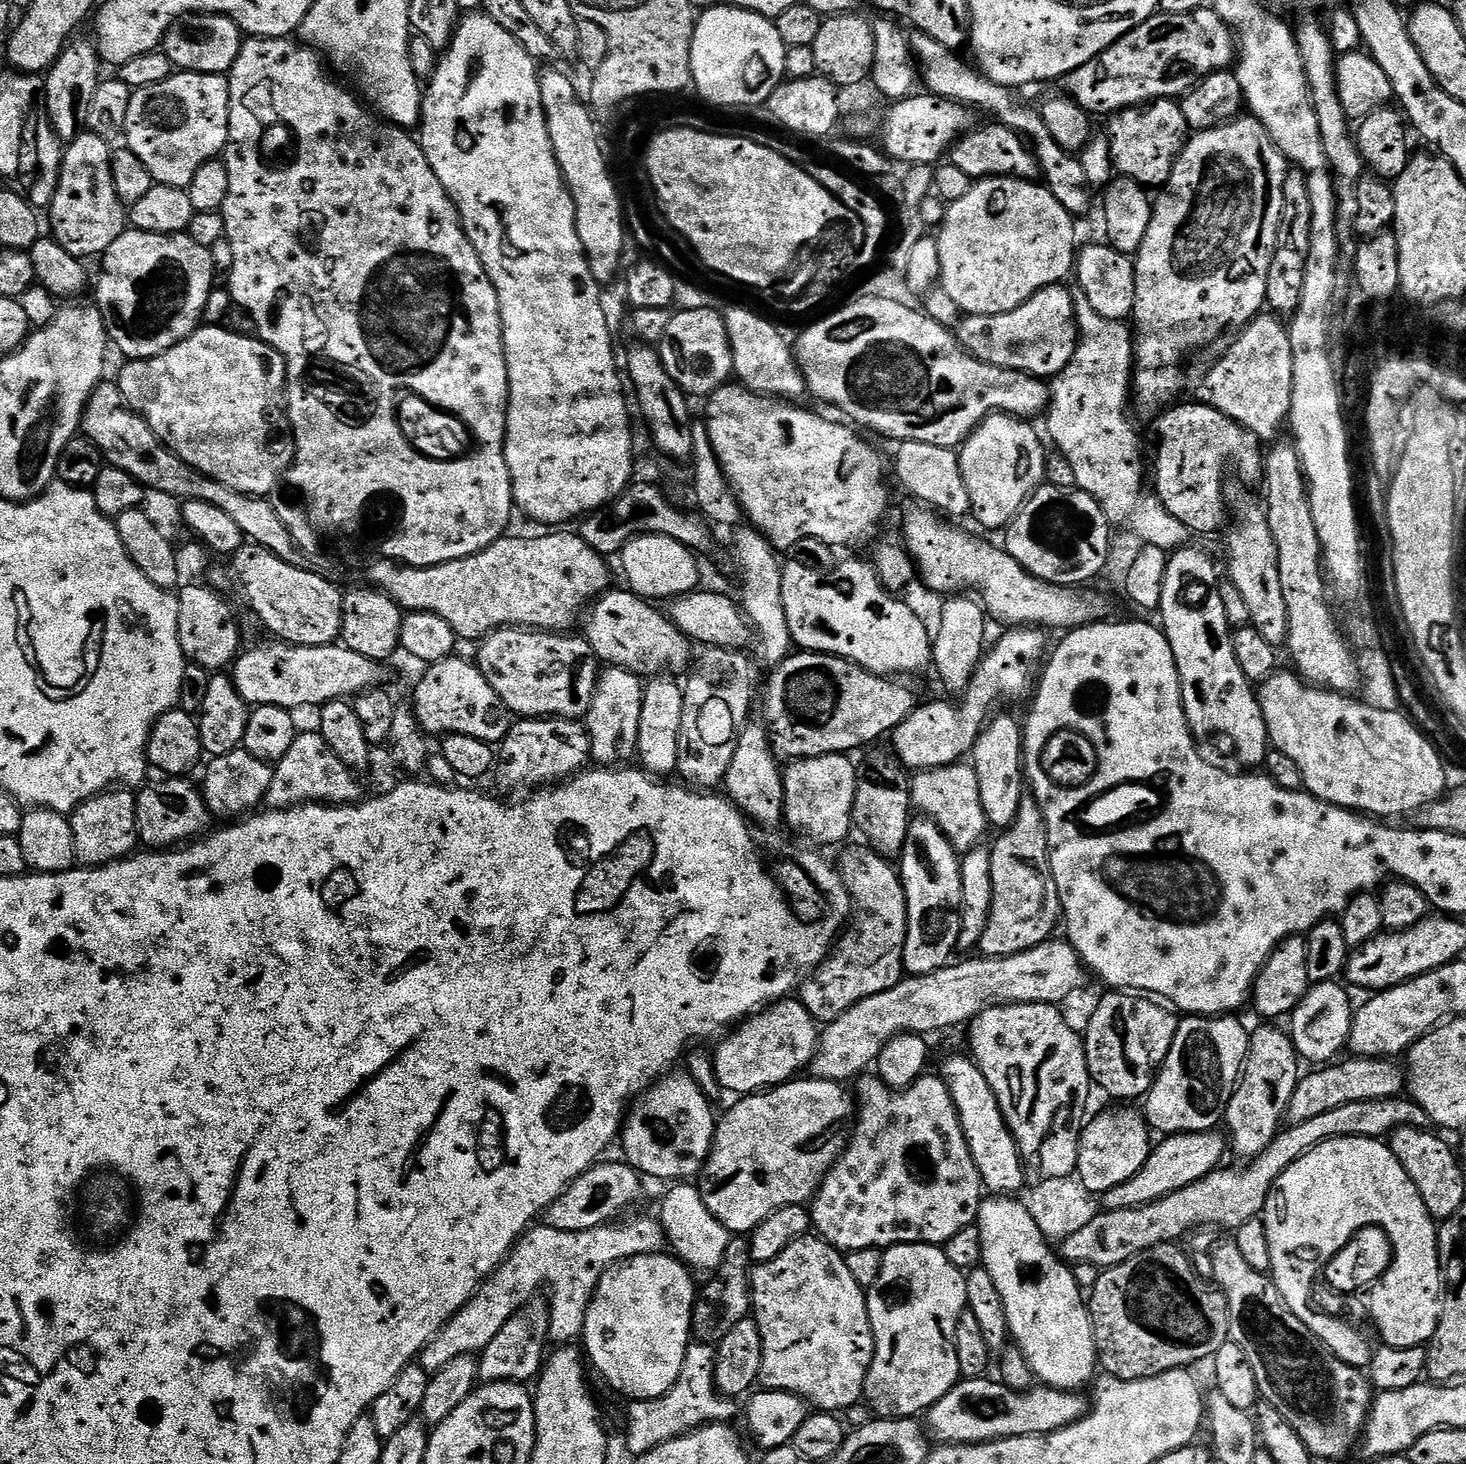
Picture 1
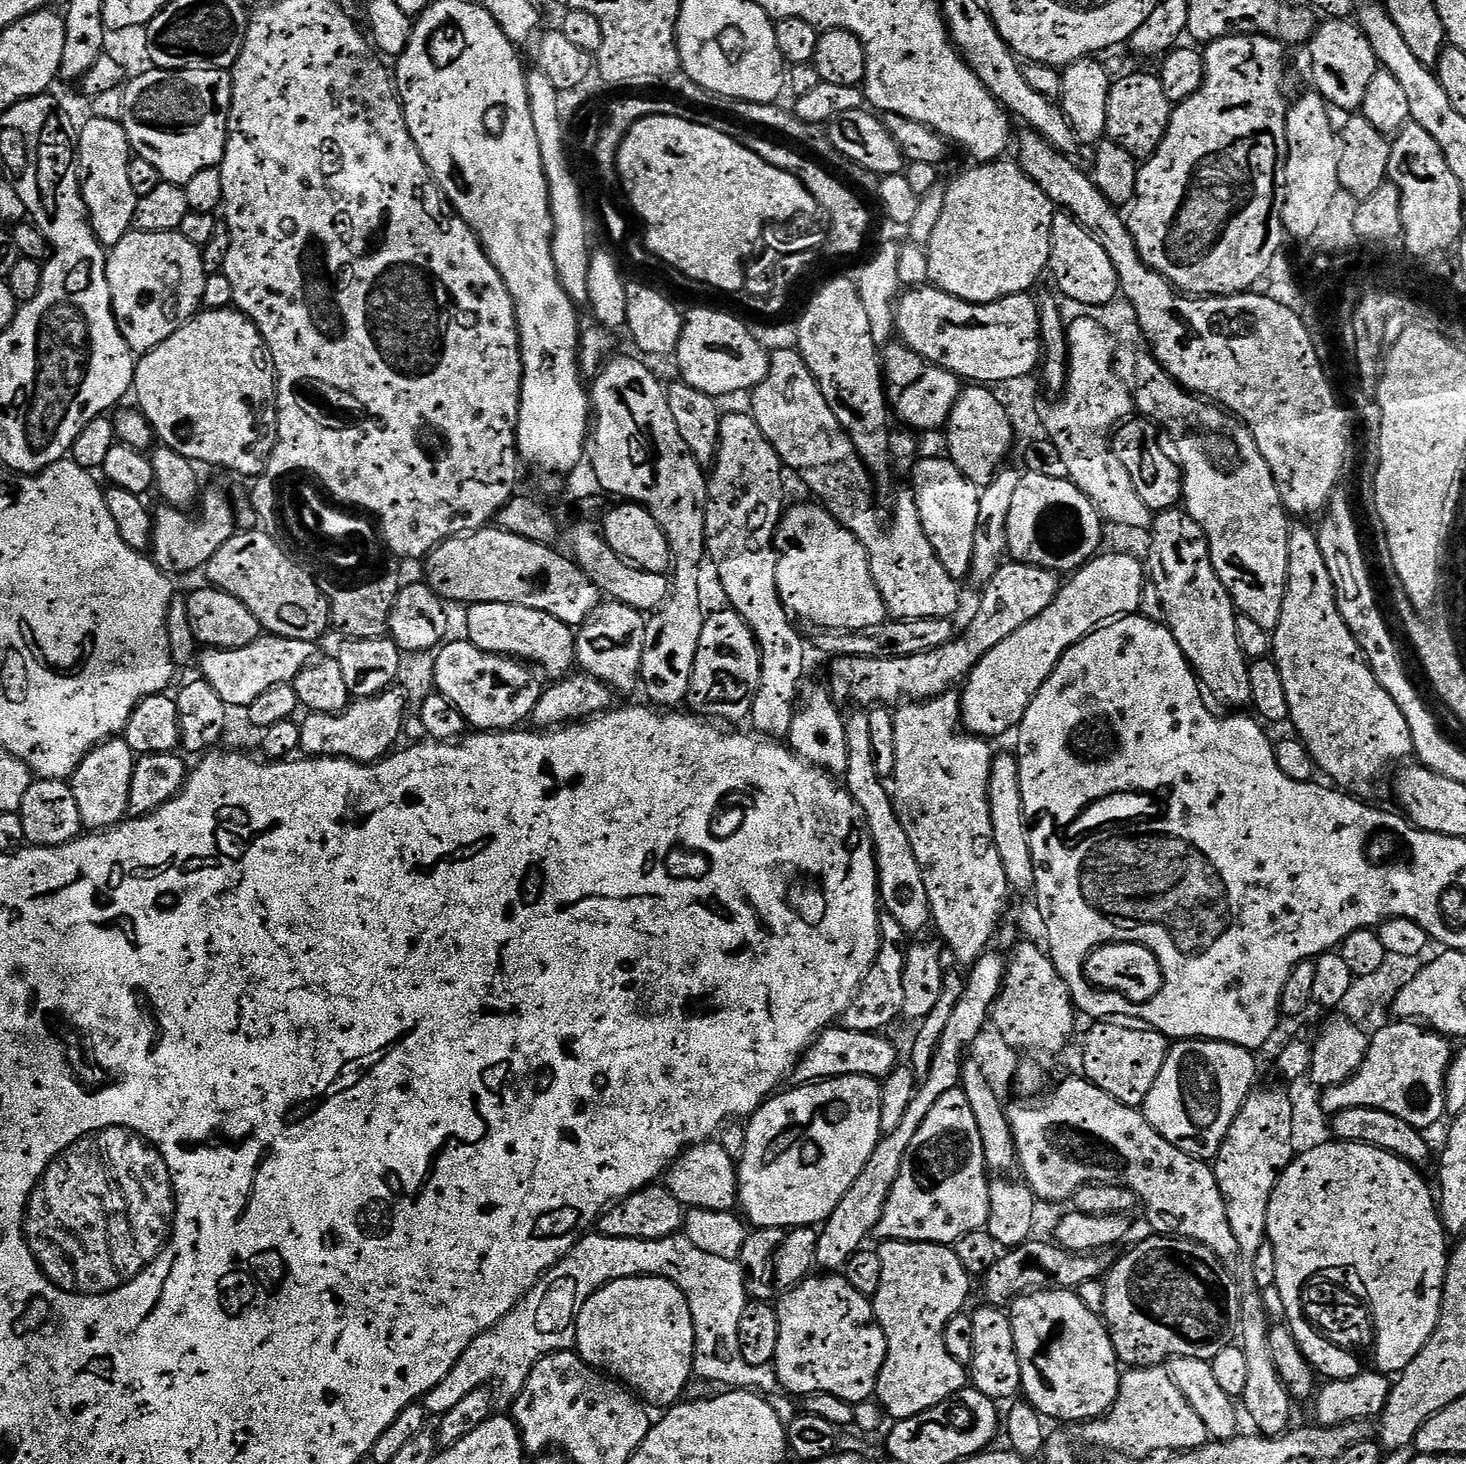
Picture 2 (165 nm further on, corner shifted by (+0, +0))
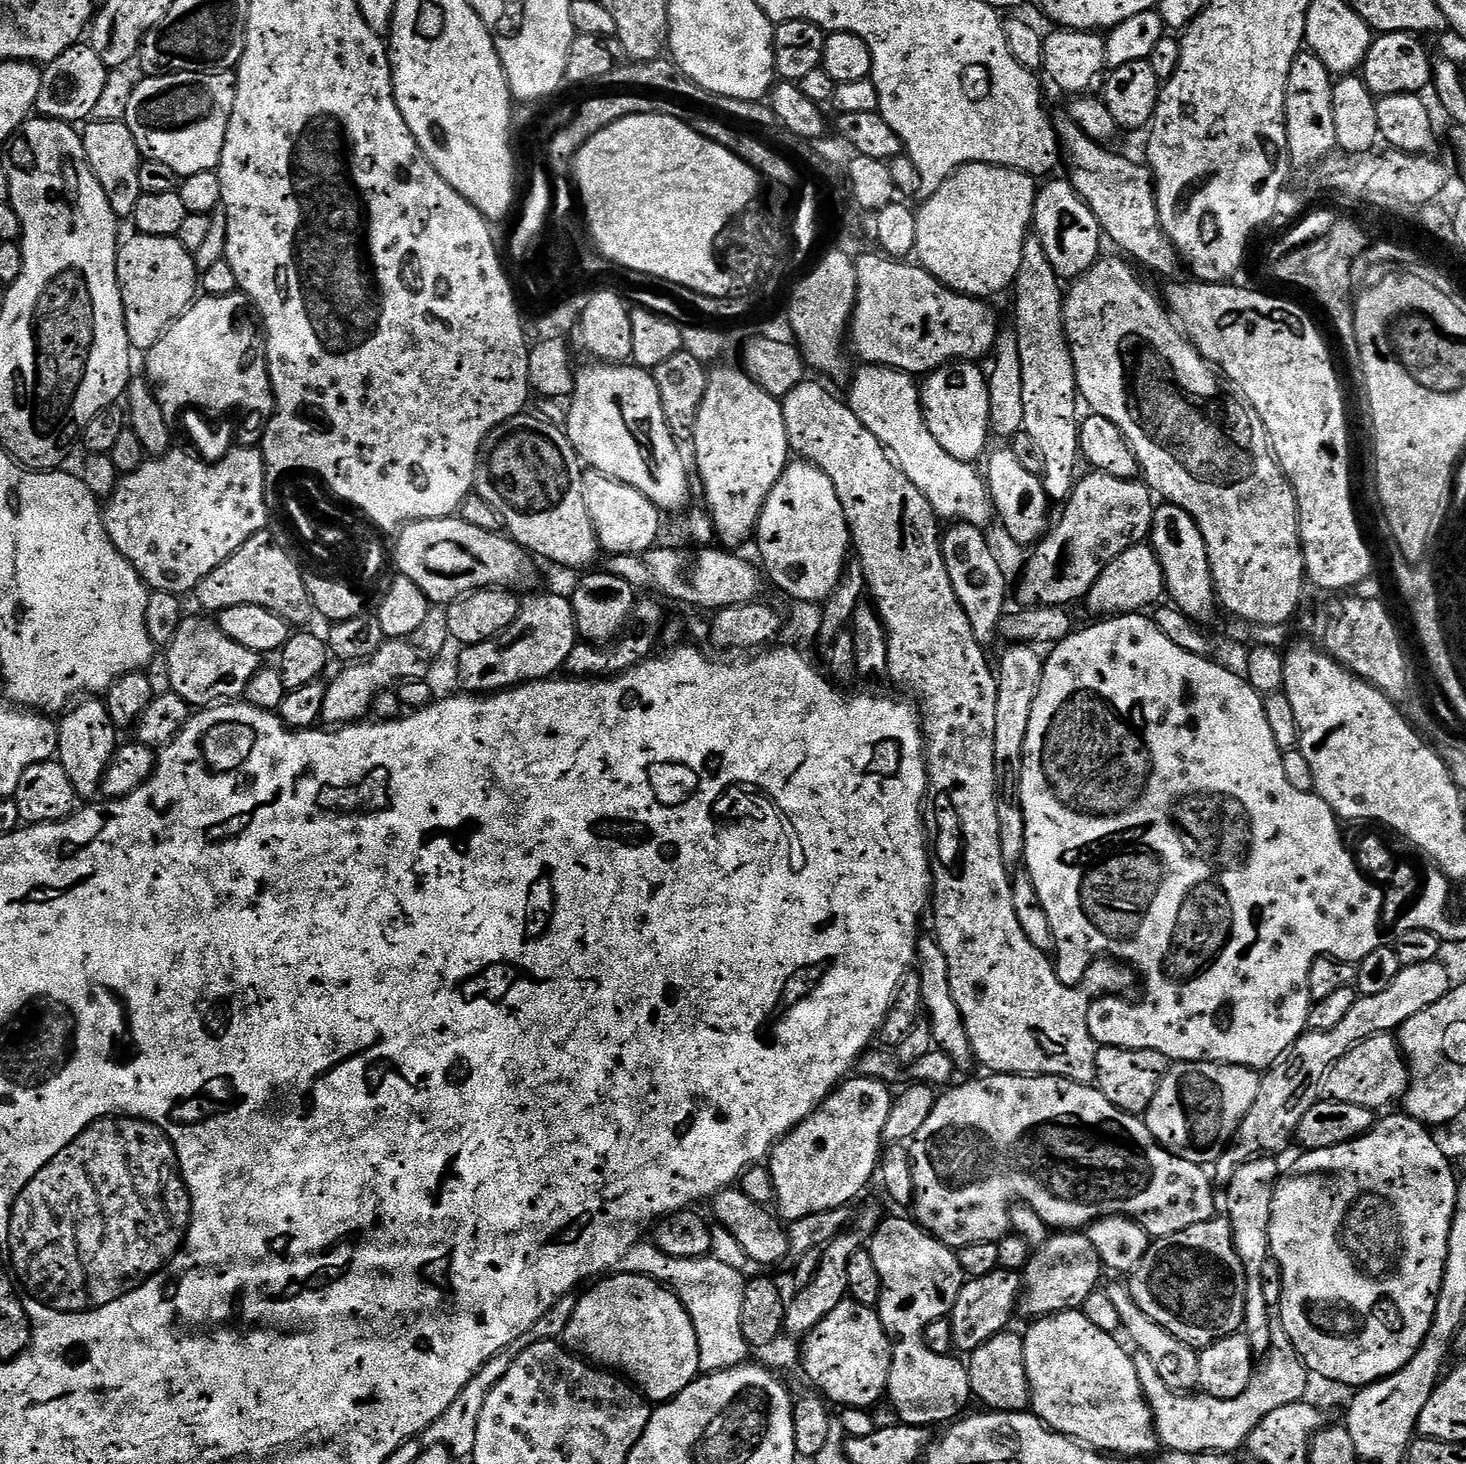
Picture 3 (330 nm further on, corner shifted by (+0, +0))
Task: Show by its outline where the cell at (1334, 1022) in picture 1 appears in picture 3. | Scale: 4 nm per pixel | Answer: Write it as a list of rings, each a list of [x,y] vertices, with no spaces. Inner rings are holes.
[[[1392,1034],[1371,1036],[1364,1040],[1350,1054],[1343,1057],[1328,1072],[1326,1092],[1331,1099],[1343,1104],[1353,1104],[1363,1108],[1381,1110],[1387,1104],[1401,1099],[1410,1087],[1410,1072],[1406,1067],[1406,1057]]]

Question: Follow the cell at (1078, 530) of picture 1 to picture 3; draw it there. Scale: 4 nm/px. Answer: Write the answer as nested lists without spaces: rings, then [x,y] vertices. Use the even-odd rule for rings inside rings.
[[[1011,447],[1000,448],[994,452],[987,457],[989,460],[986,479],[995,509],[998,511],[998,518],[1004,522],[1004,528],[1014,543],[1035,546],[1044,539],[1050,528],[1050,523],[1048,524],[1050,501],[1043,479],[1030,474],[1030,470],[1022,466],[1020,457]]]

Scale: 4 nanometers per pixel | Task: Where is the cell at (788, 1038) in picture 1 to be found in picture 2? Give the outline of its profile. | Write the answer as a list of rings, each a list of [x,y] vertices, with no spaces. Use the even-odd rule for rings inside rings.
[[[833,1026],[812,1044],[797,1064],[794,1080],[797,1085],[811,1084],[846,1075],[862,1075],[883,1080],[899,1065],[898,1052],[885,1035],[850,1031],[843,1026]]]

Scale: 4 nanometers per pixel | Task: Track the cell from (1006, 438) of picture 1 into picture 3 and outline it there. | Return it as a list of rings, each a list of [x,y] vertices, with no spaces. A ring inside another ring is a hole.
[[[960,362],[947,371],[931,373],[927,380],[928,385],[925,383],[922,388],[922,403],[930,434],[938,438],[938,446],[942,446],[946,454],[954,454],[959,460],[979,461],[979,456],[989,451],[988,432],[990,434],[992,428],[991,390],[985,369],[983,372],[975,363]]]

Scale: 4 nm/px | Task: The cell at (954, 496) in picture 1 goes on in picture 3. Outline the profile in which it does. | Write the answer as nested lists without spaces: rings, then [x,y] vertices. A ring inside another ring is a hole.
[[[959,522],[949,528],[951,529],[947,529],[943,535],[941,548],[951,584],[958,594],[960,605],[966,610],[975,638],[980,644],[991,646],[998,640],[999,626],[1006,614],[1006,598],[1010,596],[1008,580],[990,548],[985,536],[987,533],[983,529]]]

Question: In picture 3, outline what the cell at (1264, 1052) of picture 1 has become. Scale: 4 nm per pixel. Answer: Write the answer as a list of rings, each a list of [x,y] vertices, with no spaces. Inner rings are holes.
[[[1255,1158],[1241,1163],[1232,1178],[1232,1189],[1228,1192],[1227,1219],[1232,1221],[1232,1236],[1236,1249],[1244,1263],[1248,1276],[1248,1297],[1243,1331],[1257,1353],[1267,1353],[1271,1347],[1269,1326],[1270,1309],[1264,1297],[1264,1270],[1270,1260],[1270,1222],[1272,1221],[1272,1198],[1276,1195],[1278,1173],[1272,1158]]]

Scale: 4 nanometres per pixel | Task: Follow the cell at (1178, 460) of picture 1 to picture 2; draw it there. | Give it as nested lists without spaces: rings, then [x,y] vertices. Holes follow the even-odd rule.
[[[1132,418],[1115,429],[1114,441],[1111,443],[1119,461],[1126,466],[1139,498],[1142,498],[1153,514],[1175,509],[1184,494],[1184,473],[1180,471],[1175,455],[1171,451],[1164,452],[1160,436],[1162,437],[1161,429],[1151,420]]]

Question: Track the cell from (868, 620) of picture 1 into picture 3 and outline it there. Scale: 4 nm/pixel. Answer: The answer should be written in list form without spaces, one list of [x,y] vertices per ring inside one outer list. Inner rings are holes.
[[[796,458],[789,463],[784,472],[784,481],[777,491],[768,496],[764,512],[760,515],[758,541],[760,556],[764,559],[762,568],[772,575],[772,580],[793,601],[804,601],[813,606],[827,601],[828,597],[840,587],[840,579],[849,563],[850,549],[853,547],[852,532],[848,528],[848,515],[838,494],[834,482],[817,464],[804,458]]]

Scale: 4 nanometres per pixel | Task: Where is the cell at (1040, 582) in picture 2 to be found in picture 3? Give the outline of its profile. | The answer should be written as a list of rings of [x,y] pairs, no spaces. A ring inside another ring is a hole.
[[[1095,470],[1089,473],[1073,489],[1060,525],[1055,525],[1035,545],[1036,557],[1029,562],[1020,589],[1014,592],[1025,609],[1072,606],[1075,600],[1083,601],[1106,565],[1113,564],[1135,540],[1149,539],[1158,504],[1152,501],[1154,493],[1147,483],[1136,478],[1114,478]]]

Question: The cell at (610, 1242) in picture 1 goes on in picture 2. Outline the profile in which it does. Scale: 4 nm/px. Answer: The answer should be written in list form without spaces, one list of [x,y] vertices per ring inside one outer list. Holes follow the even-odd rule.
[[[683,1234],[662,1240],[585,1235],[566,1258],[559,1260],[513,1306],[506,1318],[472,1339],[450,1374],[446,1374],[434,1390],[424,1393],[423,1406],[433,1417],[439,1418],[454,1410],[454,1406],[458,1406],[458,1402],[462,1402],[468,1394],[474,1394],[474,1390],[488,1388],[492,1383],[500,1384],[502,1395],[514,1398],[526,1386],[530,1370],[541,1358],[552,1352],[566,1352],[576,1347],[575,1335],[548,1336],[548,1327],[556,1319],[571,1321],[587,1300],[610,1282],[635,1276],[661,1276],[682,1290],[696,1331],[692,1370],[701,1381],[712,1386],[724,1384],[720,1386],[728,1390],[779,1393],[781,1387],[776,1379],[775,1367],[772,1364],[750,1366],[746,1358],[742,1358],[742,1350],[738,1346],[738,1321],[742,1319],[742,1310],[750,1299],[749,1293],[744,1293],[744,1272],[740,1266],[740,1260],[705,1254]]]

